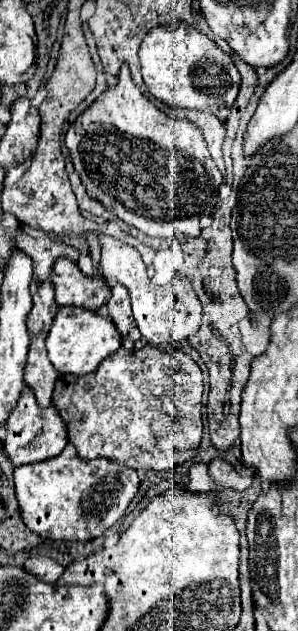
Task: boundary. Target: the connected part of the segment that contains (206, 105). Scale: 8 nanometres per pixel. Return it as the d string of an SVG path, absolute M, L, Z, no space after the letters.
M185 22L151 28L141 42L139 58L147 90L171 108L213 112L221 106L229 108L237 98L241 78L229 54L203 32Z

